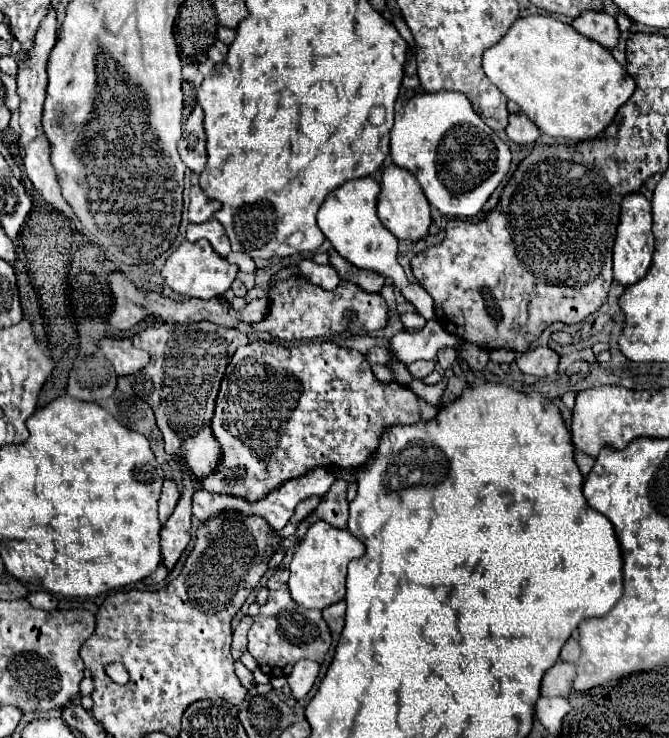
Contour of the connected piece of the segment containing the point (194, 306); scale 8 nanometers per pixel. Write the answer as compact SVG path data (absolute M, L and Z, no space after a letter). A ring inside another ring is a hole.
M113 271L107 277L107 283L109 283L109 287L113 291L113 297L115 297L115 305L113 305L113 311L109 315L109 325L113 329L131 329L135 323L143 321L149 315L155 315L155 317L159 317L165 323L177 323L177 325L195 323L195 321L209 321L209 323L215 323L215 325L221 325L221 327L237 327L241 322L252 324L261 321L265 317L265 309L269 307L267 297L249 302L242 310L233 309L227 303L225 297L213 297L209 301L187 299L187 301L179 303L179 301L173 301L173 299L169 299L169 297L161 295L161 293L155 293L155 291L141 291L121 271Z

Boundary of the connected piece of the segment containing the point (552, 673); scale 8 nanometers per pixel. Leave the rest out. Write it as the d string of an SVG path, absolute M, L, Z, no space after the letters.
M557 661L541 681L541 695L543 697L569 697L573 691L573 681L577 677L575 665Z

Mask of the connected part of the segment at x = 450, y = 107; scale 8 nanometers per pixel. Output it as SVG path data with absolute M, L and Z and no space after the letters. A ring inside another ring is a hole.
M457 91L421 93L413 99L397 101L391 157L393 163L417 177L433 207L457 219L475 217L483 209L511 163L507 143L483 123L469 99Z

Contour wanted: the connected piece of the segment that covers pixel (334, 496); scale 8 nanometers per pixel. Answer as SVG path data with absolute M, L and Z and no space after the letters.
M337 479L333 483L333 487L329 489L329 493L321 499L321 503L317 505L317 509L307 517L303 519L299 525L297 525L297 531L295 531L295 537L303 539L303 535L307 533L307 529L311 527L313 521L327 521L331 523L333 527L339 527L339 529L345 529L347 527L347 519L349 519L349 503L347 503L347 481L343 479Z

